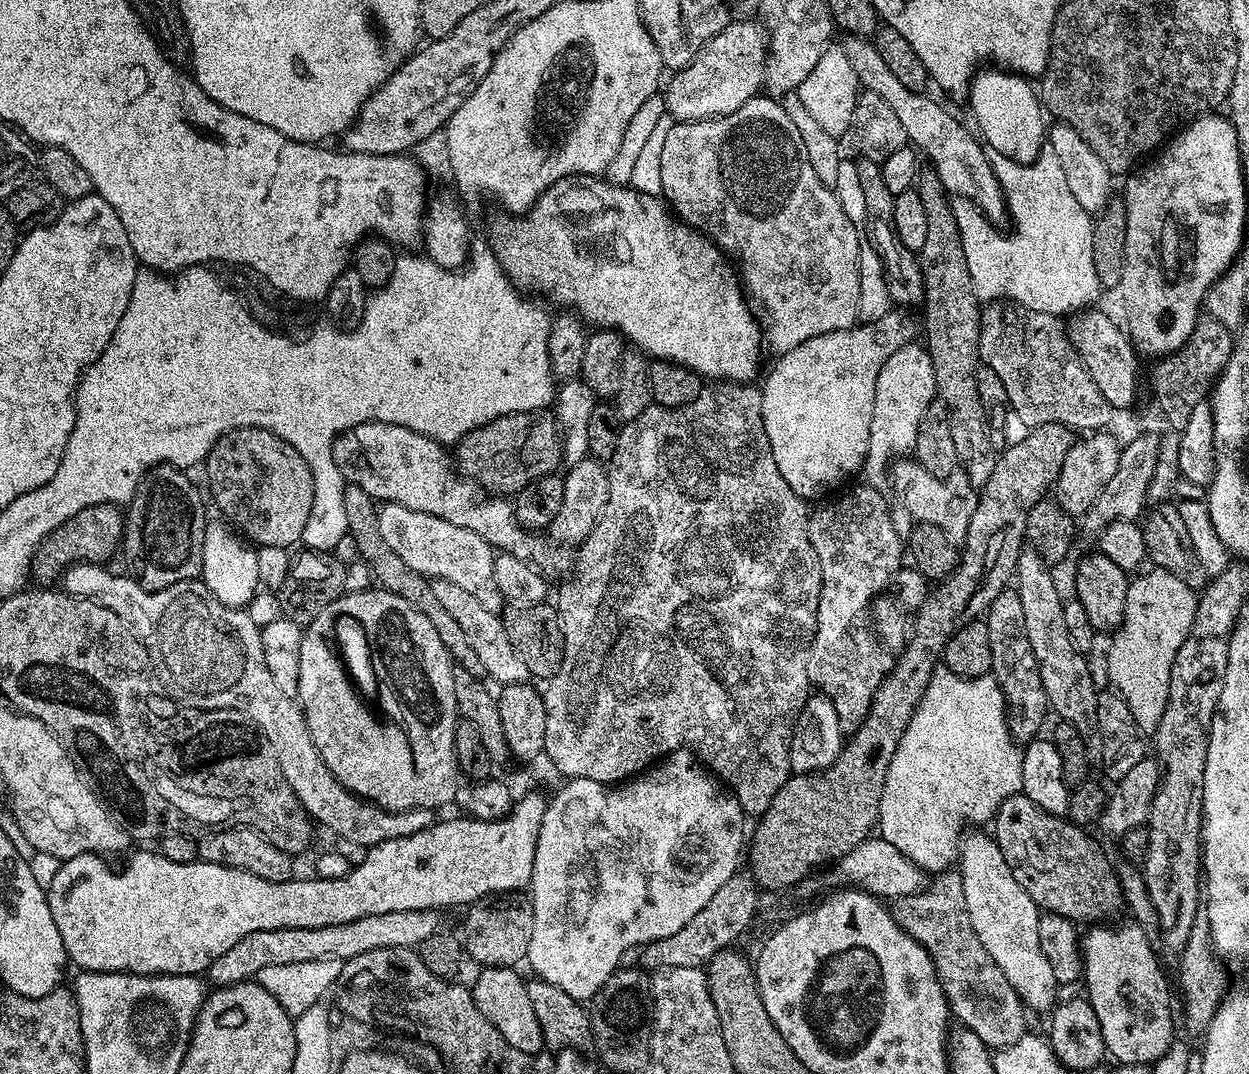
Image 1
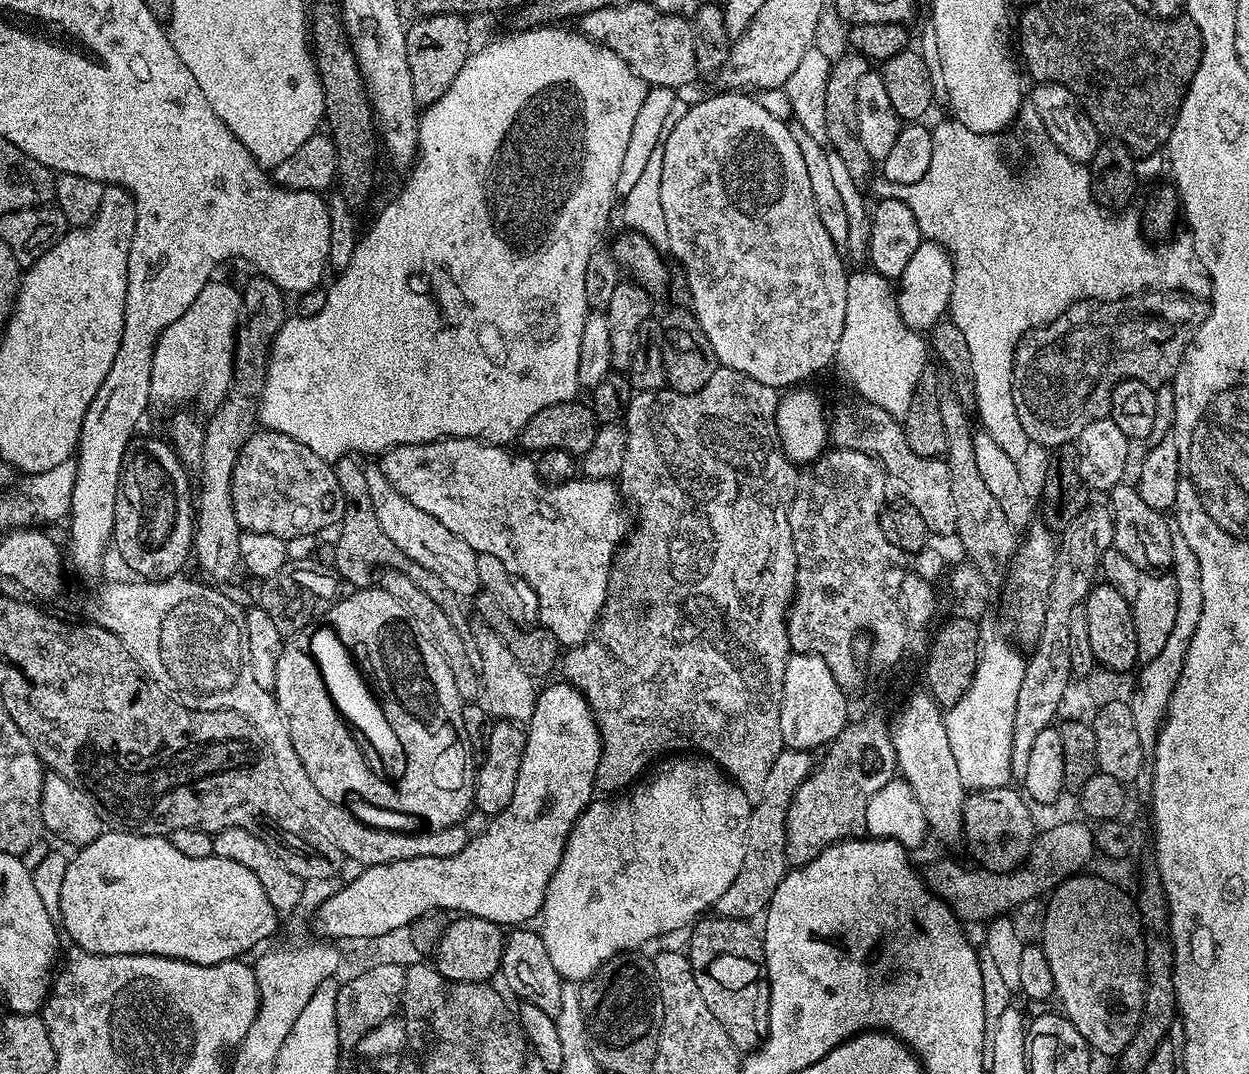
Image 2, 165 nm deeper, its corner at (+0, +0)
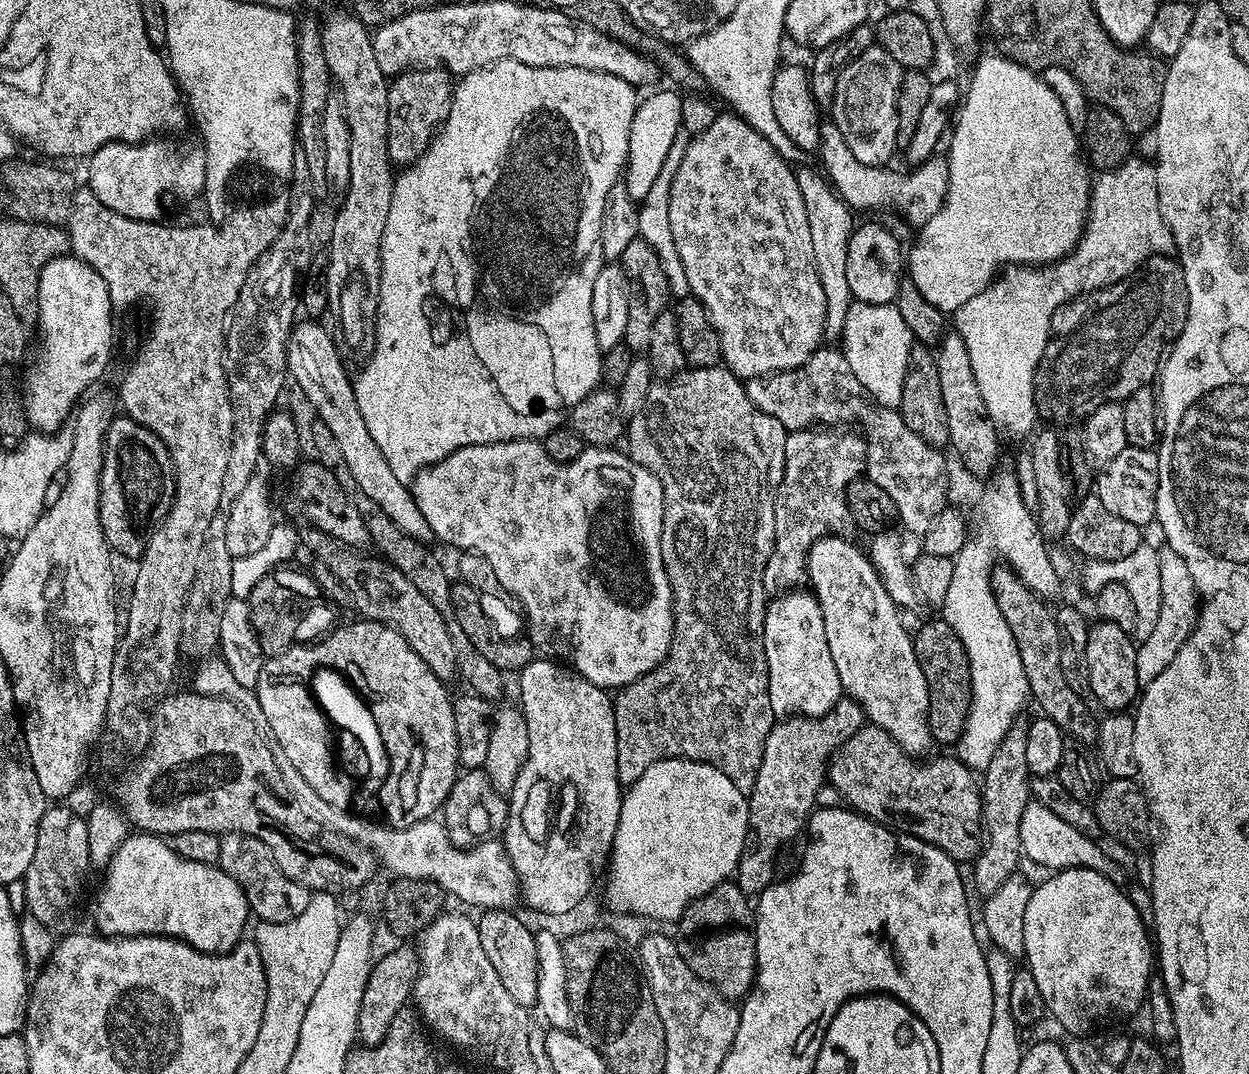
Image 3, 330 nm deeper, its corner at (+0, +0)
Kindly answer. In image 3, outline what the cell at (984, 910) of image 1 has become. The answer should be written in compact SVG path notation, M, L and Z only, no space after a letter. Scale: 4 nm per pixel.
M833 534L815 540L808 551L806 573L810 584L812 580L811 591L820 603L826 626L826 646L830 646L830 658L834 658L834 670L838 670L840 687L846 693L847 699L857 700L865 717L886 730L890 738L894 738L894 742L902 746L902 750L914 757L923 757L933 751L931 748L934 748L934 741L928 725L926 674L922 674L922 666L918 666L918 658L914 654L913 633L904 629L904 624L900 621L901 609L896 607L890 594L886 594L886 586L881 582L871 559L844 539L848 538Z

